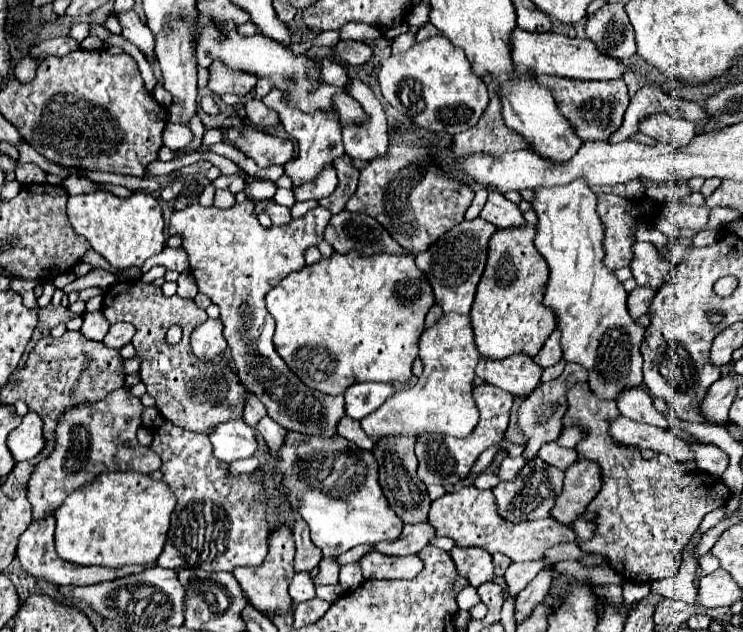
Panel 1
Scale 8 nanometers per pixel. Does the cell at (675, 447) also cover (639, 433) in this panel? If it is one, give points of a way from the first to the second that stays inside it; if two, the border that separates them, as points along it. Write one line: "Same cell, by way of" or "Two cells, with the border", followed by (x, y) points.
Same cell, by way of (657, 438)

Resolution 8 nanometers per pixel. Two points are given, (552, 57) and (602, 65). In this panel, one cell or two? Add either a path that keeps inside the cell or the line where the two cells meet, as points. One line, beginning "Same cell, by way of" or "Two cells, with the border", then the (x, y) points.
Same cell, by way of (577, 62)

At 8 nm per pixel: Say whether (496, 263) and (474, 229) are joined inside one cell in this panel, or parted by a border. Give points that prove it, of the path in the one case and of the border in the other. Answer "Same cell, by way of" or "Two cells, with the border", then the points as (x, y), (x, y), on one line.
Two cells, with the border (470, 315), (476, 289), (486, 266), (489, 242), (498, 229)

